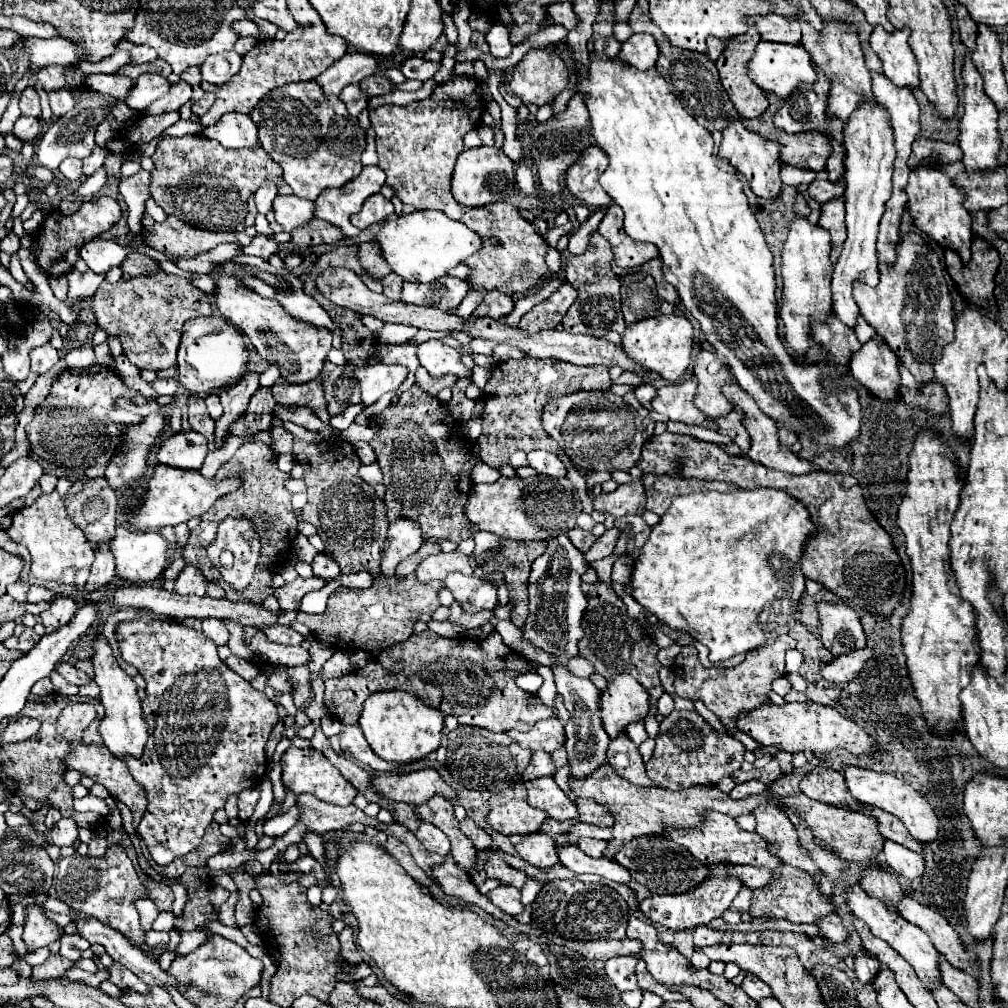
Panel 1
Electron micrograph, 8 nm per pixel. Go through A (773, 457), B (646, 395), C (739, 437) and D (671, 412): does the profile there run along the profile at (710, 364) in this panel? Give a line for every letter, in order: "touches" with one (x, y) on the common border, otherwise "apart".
A: touches (726, 396)
B: apart
C: touches (725, 414)
D: touches (696, 393)

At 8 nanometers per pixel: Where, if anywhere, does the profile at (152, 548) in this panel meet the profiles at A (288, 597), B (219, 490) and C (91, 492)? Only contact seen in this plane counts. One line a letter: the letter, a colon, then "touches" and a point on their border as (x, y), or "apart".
A: apart
B: touches (137, 528)
C: touches (114, 532)

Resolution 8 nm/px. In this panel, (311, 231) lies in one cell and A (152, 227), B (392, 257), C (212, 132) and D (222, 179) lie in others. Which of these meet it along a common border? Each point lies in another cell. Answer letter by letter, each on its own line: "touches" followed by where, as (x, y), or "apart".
A: apart
B: apart
C: apart
D: apart

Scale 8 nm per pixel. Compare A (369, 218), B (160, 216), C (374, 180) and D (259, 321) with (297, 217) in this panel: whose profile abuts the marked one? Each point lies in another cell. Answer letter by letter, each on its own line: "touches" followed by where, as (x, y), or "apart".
A: apart
B: apart
C: touches (314, 210)
D: apart

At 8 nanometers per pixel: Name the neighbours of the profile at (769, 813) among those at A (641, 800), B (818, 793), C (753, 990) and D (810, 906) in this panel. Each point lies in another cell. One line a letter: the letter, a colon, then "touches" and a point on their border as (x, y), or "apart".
A: touches (762, 805)
B: apart
C: apart
D: touches (803, 871)

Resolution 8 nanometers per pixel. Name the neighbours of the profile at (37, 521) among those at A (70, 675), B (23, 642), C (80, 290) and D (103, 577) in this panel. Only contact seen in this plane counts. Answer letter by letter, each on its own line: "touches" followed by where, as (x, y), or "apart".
A: apart
B: apart
C: apart
D: touches (94, 555)

